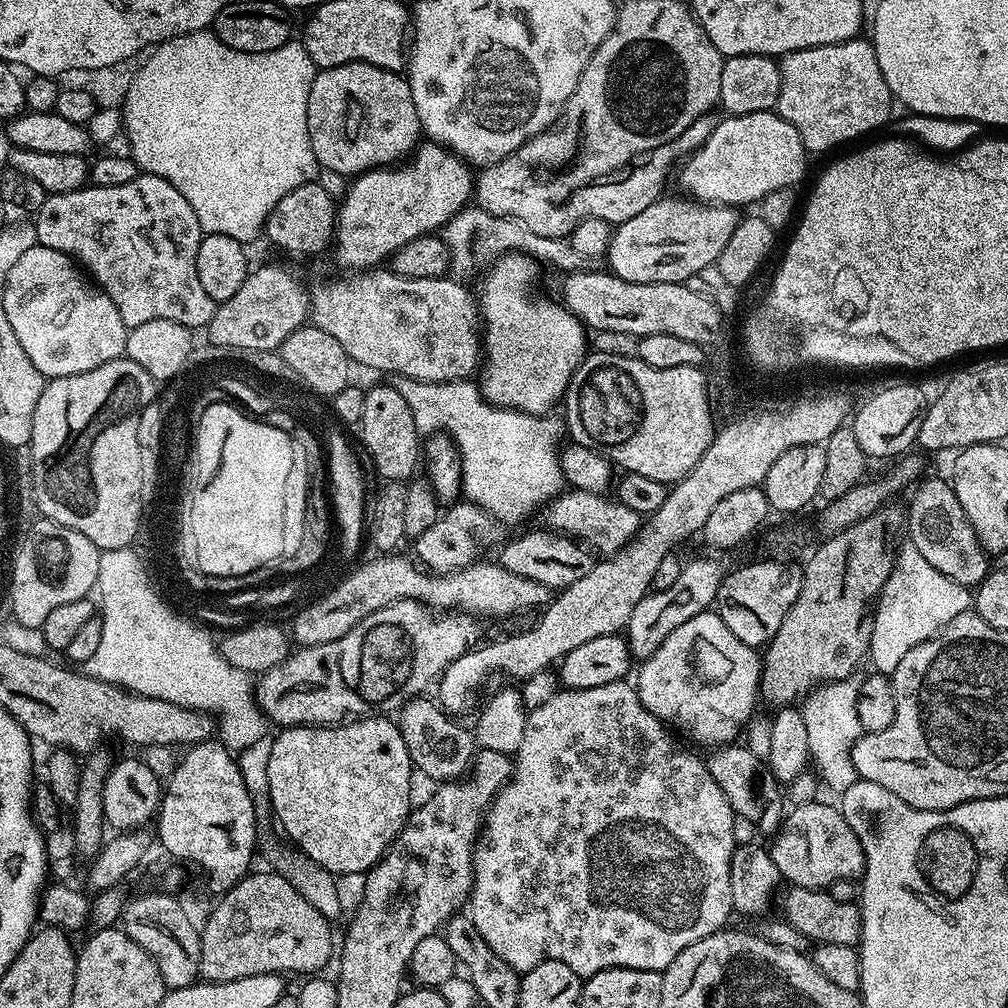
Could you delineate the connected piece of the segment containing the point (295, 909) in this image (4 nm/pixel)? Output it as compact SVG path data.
M257 870L249 871L247 876L243 876L235 886L229 888L227 892L219 897L220 900L212 908L212 913L208 916L208 921L205 922L204 928L199 929L200 934L200 976L205 981L211 983L228 983L234 979L250 978L251 975L270 975L272 973L287 974L286 972L308 972L304 974L320 974L324 967L328 964L328 959L333 959L334 948L332 952L332 928L333 925L326 917L323 917L318 910L314 908L302 896L296 892L294 886L276 870L270 872L256 872Z

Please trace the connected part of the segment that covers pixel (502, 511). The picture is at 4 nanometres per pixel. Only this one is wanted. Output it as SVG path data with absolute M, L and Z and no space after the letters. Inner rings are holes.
M405 376L395 377L394 387L398 390L398 394L402 394L402 398L406 398L406 406L410 406L410 414L414 414L414 426L416 431L421 434L440 434L445 430L447 435L452 437L452 443L460 452L460 482L462 485L462 496L465 501L479 504L485 508L489 514L499 520L501 525L516 524L523 516L528 516L532 511L543 509L545 505L556 499L565 487L564 475L560 469L560 452L556 448L556 439L559 438L560 432L562 436L562 424L559 419L552 420L547 424L547 419L539 416L528 416L524 412L515 412L512 408L495 408L492 404L484 399L480 393L479 387L471 379L467 380L451 380L445 384L422 384L414 378L406 378Z

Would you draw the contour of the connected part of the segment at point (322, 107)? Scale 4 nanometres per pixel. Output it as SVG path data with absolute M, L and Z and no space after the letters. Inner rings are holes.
M350 62L319 69L310 86L306 118L317 165L326 170L337 171L347 178L355 178L372 168L395 165L401 158L407 157L422 140L418 110L414 106L414 94L410 94L407 79L385 68L370 66L366 62Z

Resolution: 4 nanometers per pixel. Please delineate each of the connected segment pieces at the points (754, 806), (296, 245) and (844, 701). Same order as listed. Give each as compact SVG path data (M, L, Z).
M733 742L711 749L707 753L706 763L710 778L718 782L726 802L730 802L733 812L748 821L754 822L757 833L775 834L786 819L786 807L780 797L781 785L772 776L767 763L758 754L754 754L743 743Z
M317 182L303 184L298 186L298 190L290 190L290 194L286 194L286 198L282 198L282 202L270 210L263 235L268 236L274 247L284 252L293 252L296 256L316 256L333 247L337 211L337 201Z
M851 676L834 683L823 684L809 693L802 702L801 712L809 739L809 757L817 766L818 776L834 791L834 794L845 792L858 779L852 760L852 750L857 738L863 735L858 720L857 696L860 689L859 679Z

